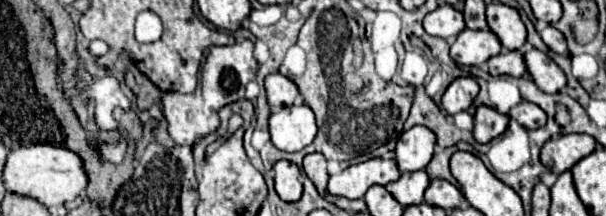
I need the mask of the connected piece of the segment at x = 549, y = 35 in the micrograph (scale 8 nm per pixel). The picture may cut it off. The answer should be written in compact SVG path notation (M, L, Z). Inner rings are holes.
M552 25L544 27L544 29L540 31L540 37L542 37L542 41L544 41L554 53L566 53L566 51L568 51L566 39L564 39L564 35L562 35L556 27L552 27Z

